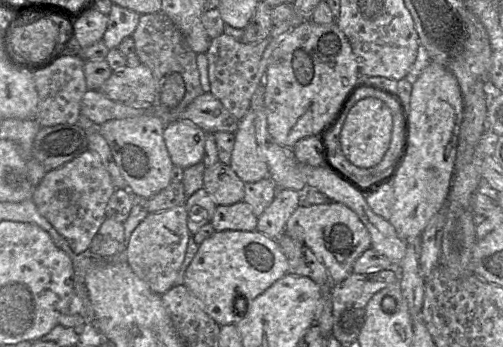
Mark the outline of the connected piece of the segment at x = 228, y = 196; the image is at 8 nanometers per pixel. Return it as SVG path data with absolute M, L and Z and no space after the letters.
M220 161L205 167L203 188L217 205L233 205L244 200L245 196L245 182L230 165Z

